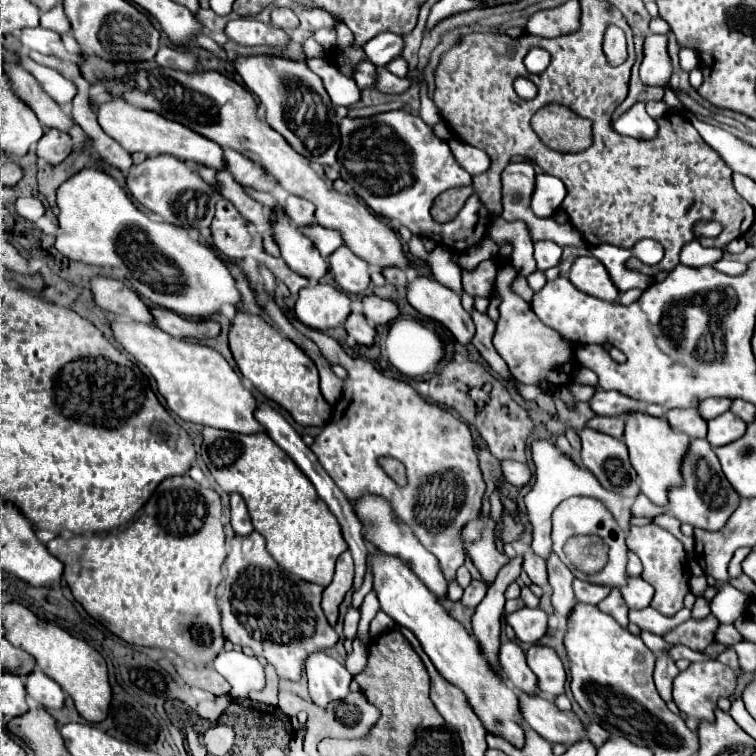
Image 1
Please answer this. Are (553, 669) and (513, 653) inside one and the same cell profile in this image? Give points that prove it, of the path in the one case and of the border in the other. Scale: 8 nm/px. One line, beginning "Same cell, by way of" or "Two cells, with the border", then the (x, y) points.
Two cells, with the border (525, 648), (526, 661), (529, 665), (529, 668), (533, 671), (533, 674), (537, 677), (537, 688), (539, 692)

